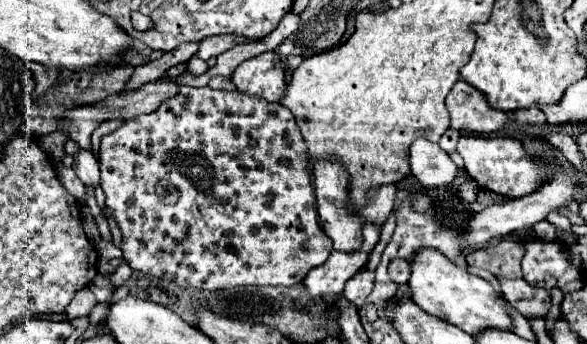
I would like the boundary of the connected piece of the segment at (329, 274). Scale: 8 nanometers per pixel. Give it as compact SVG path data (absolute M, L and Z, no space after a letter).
M364 224L364 240L362 240L360 252L346 254L346 252L332 250L328 260L322 266L312 268L304 278L304 286L310 292L310 296L330 298L330 300L340 296L344 290L344 284L366 266L368 256L378 242L378 236L380 236L380 230L374 224Z

